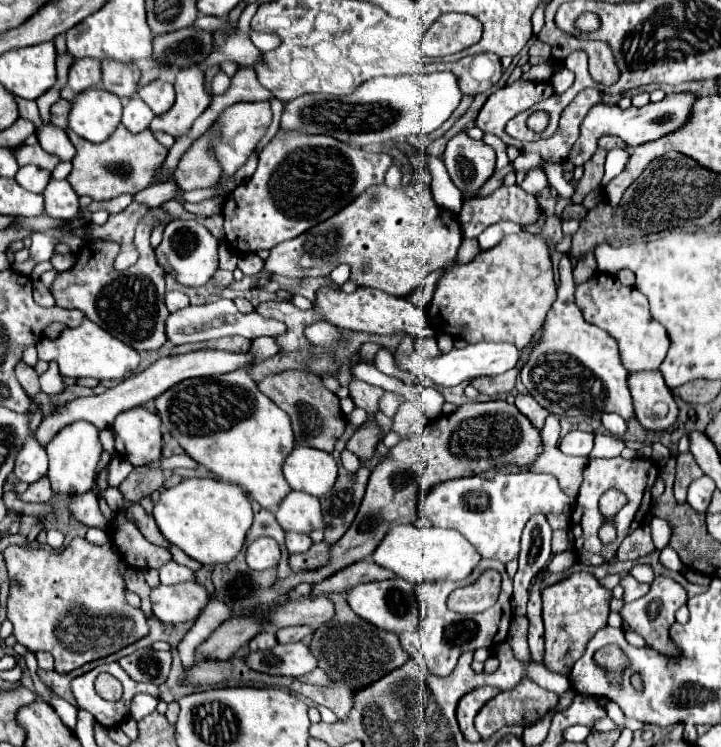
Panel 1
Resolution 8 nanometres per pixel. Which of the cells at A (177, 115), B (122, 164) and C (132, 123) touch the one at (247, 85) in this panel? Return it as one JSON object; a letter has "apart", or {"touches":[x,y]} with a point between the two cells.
{"A":{"touches":[196,119]},"B":{"touches":[164,162]},"C":"apart"}

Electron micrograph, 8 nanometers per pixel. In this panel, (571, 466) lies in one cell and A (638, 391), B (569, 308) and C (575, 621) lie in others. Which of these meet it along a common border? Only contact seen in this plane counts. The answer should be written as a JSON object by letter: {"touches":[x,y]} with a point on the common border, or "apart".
{"A":"apart","B":{"touches":[555,415]},"C":"apart"}

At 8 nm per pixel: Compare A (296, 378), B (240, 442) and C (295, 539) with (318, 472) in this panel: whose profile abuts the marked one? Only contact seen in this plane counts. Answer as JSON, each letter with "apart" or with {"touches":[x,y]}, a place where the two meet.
{"A":{"touches":[314,447]},"B":{"touches":[282,471]},"C":"apart"}

